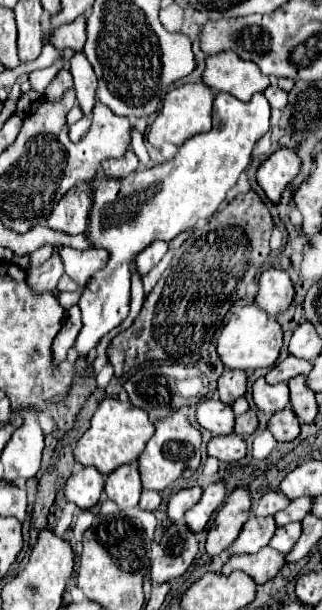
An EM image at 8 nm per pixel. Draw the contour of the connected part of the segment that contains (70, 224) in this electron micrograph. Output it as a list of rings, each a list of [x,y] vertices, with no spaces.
[[[91,181],[77,183],[71,191],[65,193],[65,197],[57,203],[49,217],[49,227],[59,229],[65,233],[83,233],[87,229],[87,221],[91,215],[91,203],[95,187]]]

